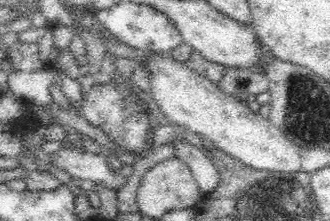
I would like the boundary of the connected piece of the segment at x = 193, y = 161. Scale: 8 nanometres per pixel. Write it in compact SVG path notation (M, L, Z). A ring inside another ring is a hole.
M185 139L172 141L172 146L176 150L176 157L180 158L192 172L200 191L206 195L220 183L220 174L214 162L204 154L202 148L190 145Z

